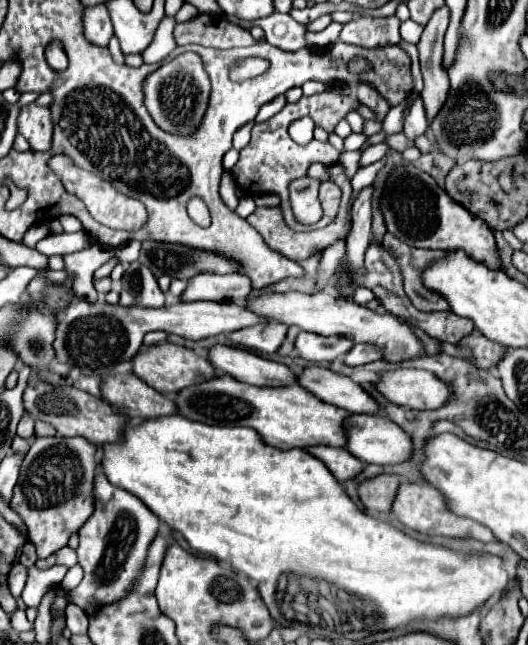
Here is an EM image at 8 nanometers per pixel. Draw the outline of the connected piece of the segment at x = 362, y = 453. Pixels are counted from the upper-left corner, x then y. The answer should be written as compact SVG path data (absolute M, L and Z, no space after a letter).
M348 415L344 419L344 431L346 431L346 449L358 457L364 463L376 463L376 465L394 465L402 463L412 453L412 441L394 425L390 419L382 415Z

